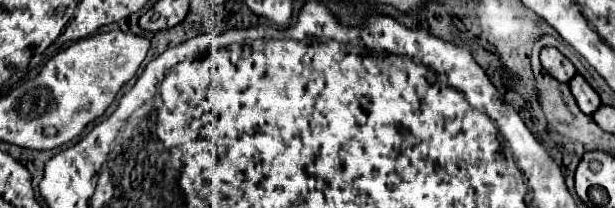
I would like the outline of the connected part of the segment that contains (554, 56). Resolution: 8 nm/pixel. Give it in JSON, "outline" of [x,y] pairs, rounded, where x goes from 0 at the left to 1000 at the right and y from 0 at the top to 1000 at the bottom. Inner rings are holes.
{"outline":[[[885,226],[878,245],[878,293],[881,293],[881,322],[907,389],[914,399],[924,399],[933,361],[937,361],[937,332],[933,313],[927,303],[927,284],[920,284],[904,226]]]}

